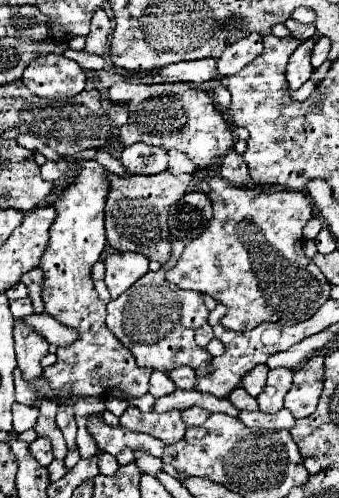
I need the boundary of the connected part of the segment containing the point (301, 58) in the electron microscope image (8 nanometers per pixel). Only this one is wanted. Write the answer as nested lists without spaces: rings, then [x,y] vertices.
[[[311,38],[297,46],[297,50],[291,54],[289,64],[287,64],[287,84],[291,90],[297,90],[303,82],[309,80],[313,66],[311,66],[311,50],[317,38]]]

